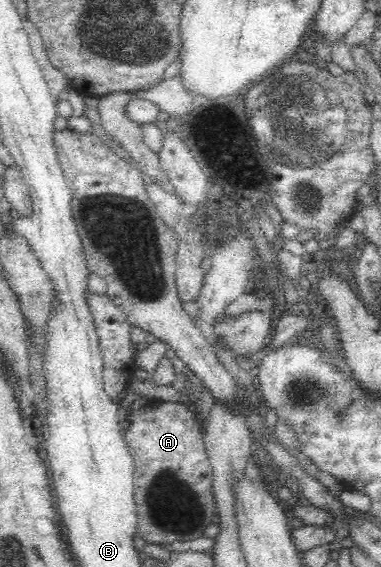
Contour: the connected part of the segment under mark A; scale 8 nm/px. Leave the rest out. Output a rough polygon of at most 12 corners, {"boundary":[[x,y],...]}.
{"boundary":[[130,417],[138,535],[162,546],[217,522],[195,417]]}

